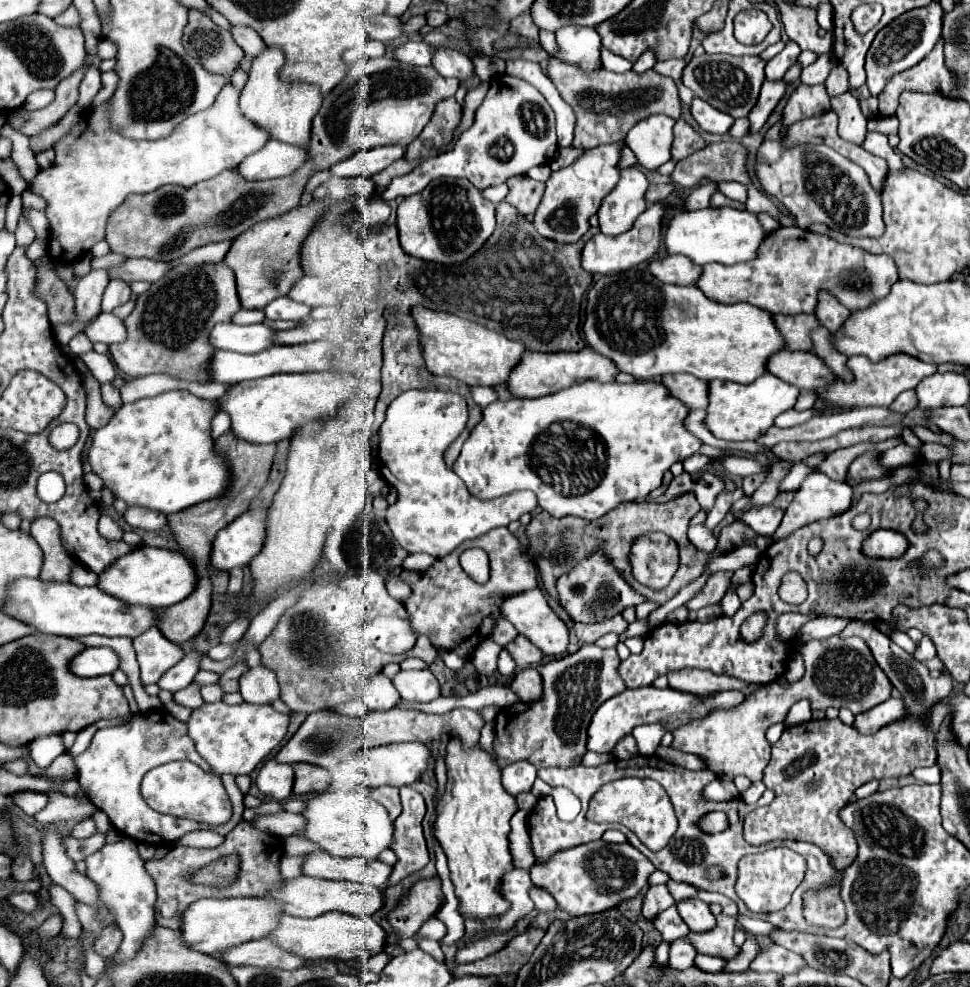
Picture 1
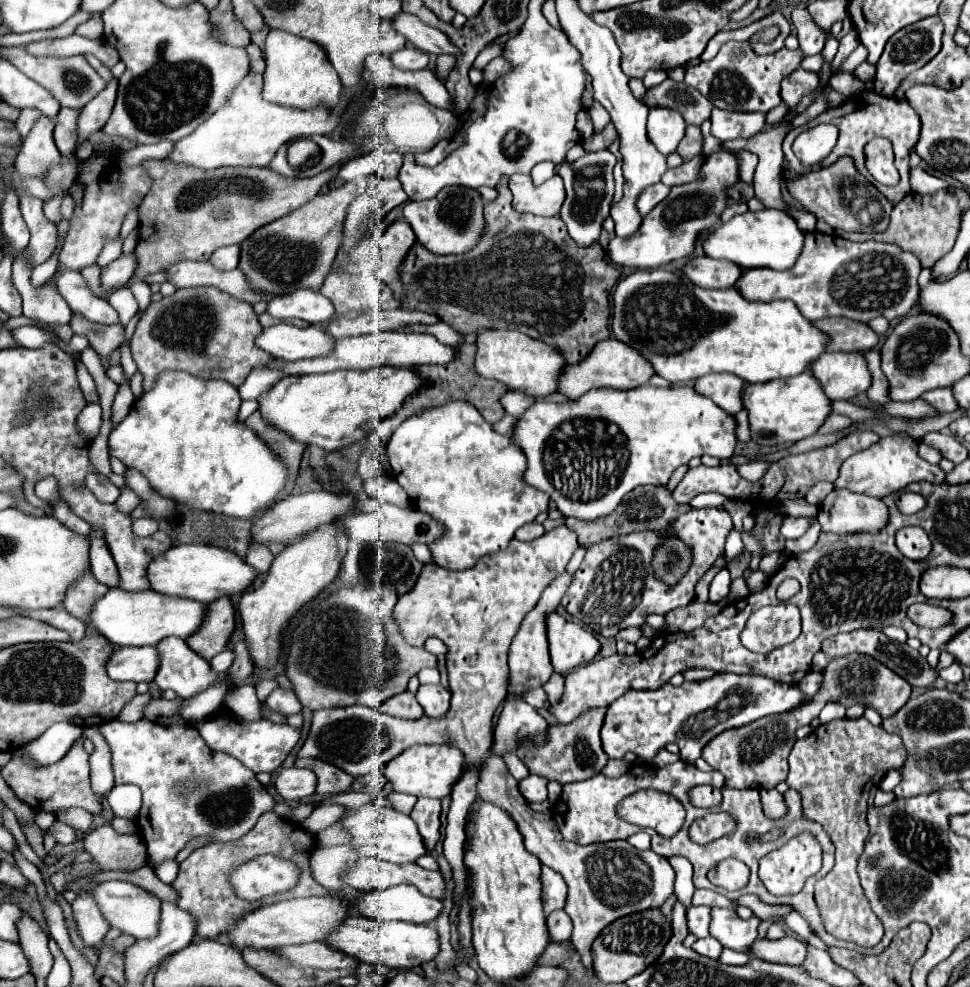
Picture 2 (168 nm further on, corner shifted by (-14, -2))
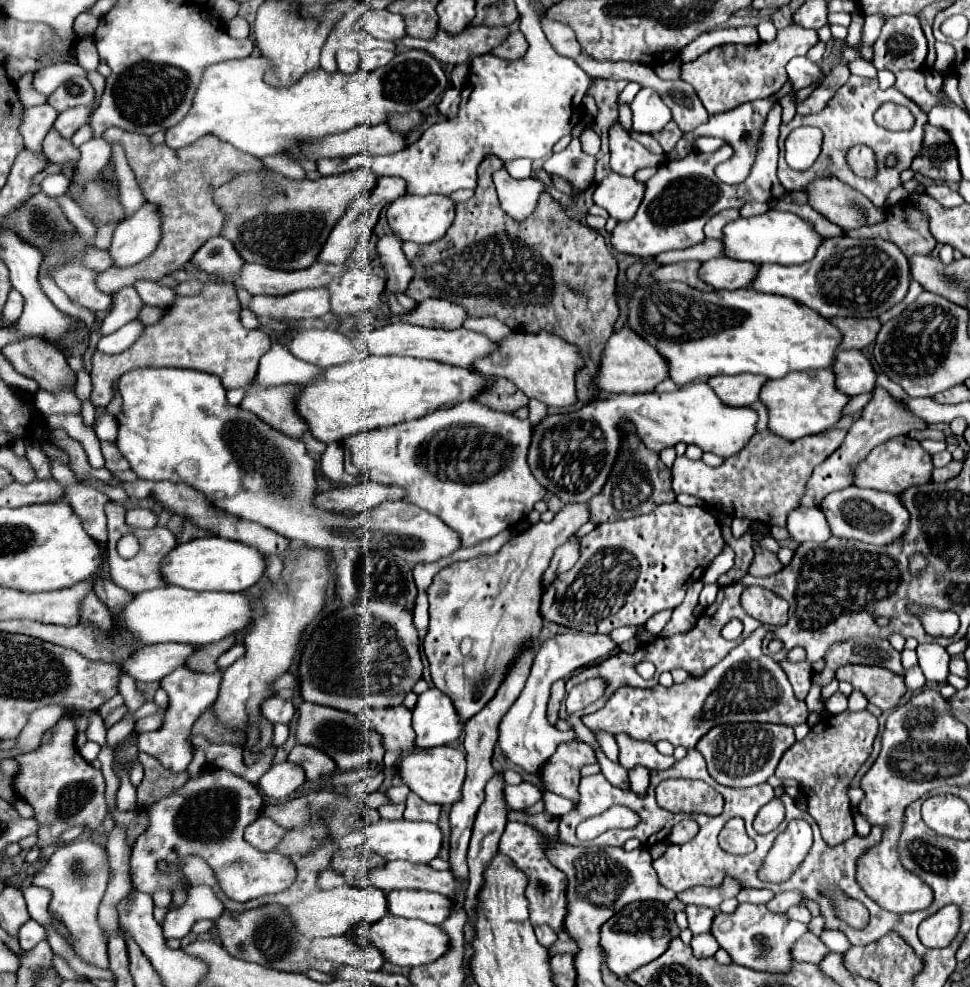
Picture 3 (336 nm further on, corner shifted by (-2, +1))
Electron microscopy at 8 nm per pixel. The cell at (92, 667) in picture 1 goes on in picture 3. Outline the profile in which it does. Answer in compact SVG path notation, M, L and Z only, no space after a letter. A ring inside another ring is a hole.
M160 643L140 647L126 663L124 671L136 681L160 681L176 667L186 665L188 657L196 651L196 645L186 643Z

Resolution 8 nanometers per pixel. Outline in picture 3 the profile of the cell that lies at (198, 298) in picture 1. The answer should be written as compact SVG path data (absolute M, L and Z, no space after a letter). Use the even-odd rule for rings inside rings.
M224 283L204 285L200 295L178 297L164 319L144 329L144 335L124 353L118 355L94 355L92 357L92 397L96 407L106 407L114 397L114 383L128 371L138 367L184 367L198 369L222 379L226 389L248 387L258 371L260 357L270 349L272 339L262 329L246 329L238 317L240 303L236 289Z

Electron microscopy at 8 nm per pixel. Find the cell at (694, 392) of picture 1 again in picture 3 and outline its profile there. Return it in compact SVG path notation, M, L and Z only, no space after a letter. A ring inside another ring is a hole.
M718 375L708 379L714 393L732 407L748 407L760 399L760 389L768 379L764 375Z

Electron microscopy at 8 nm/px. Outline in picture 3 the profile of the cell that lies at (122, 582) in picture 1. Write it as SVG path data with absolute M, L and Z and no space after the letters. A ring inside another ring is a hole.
M204 537L180 543L162 561L162 575L170 585L194 591L246 591L256 585L266 571L266 557L252 545L222 537Z

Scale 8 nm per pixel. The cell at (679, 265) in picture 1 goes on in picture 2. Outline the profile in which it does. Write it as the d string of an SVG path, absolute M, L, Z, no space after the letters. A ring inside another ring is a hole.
M700 256L684 264L682 272L692 284L700 288L730 288L736 284L742 270L734 262Z

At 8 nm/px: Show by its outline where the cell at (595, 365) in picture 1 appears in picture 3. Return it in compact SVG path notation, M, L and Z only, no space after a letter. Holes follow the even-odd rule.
M622 327L608 341L608 345L602 353L600 375L596 377L594 383L600 391L606 391L606 393L628 393L628 395L632 395L632 393L654 391L654 387L668 377L670 377L668 375L668 361L648 341L640 339L640 335L636 335L636 331Z

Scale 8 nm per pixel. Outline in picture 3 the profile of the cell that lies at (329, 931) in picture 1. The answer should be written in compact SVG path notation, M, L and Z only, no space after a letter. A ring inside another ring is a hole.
M386 915L384 919L380 919L374 925L360 923L360 927L354 927L354 931L350 935L356 941L364 941L364 937L370 939L374 943L374 947L384 951L384 957L390 963L400 965L400 967L428 965L428 963L434 963L436 959L444 957L450 951L450 939L444 929L440 929L438 925L418 921L418 919L406 919L406 917L396 917L396 915Z

